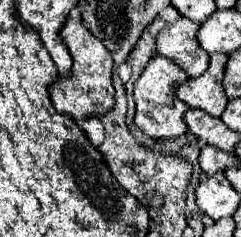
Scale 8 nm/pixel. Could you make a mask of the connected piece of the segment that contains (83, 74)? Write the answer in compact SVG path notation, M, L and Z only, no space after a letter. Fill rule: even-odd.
M68 19L60 31L60 37L64 39L74 65L72 75L68 79L58 79L50 87L50 97L54 103L54 109L58 113L70 115L76 123L88 117L102 117L108 111L114 109L114 81L112 81L112 55L106 51L100 39L90 35L82 21Z

